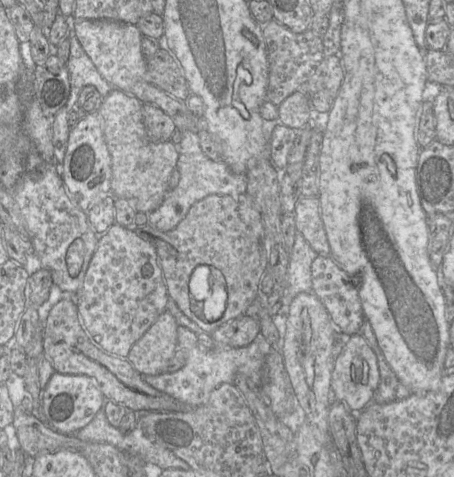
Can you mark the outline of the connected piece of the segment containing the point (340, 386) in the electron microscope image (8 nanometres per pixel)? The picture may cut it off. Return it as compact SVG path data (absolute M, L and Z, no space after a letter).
M359 334L349 335L334 358L331 373L332 399L341 401L353 413L359 413L372 402L379 383L376 355L365 338Z

